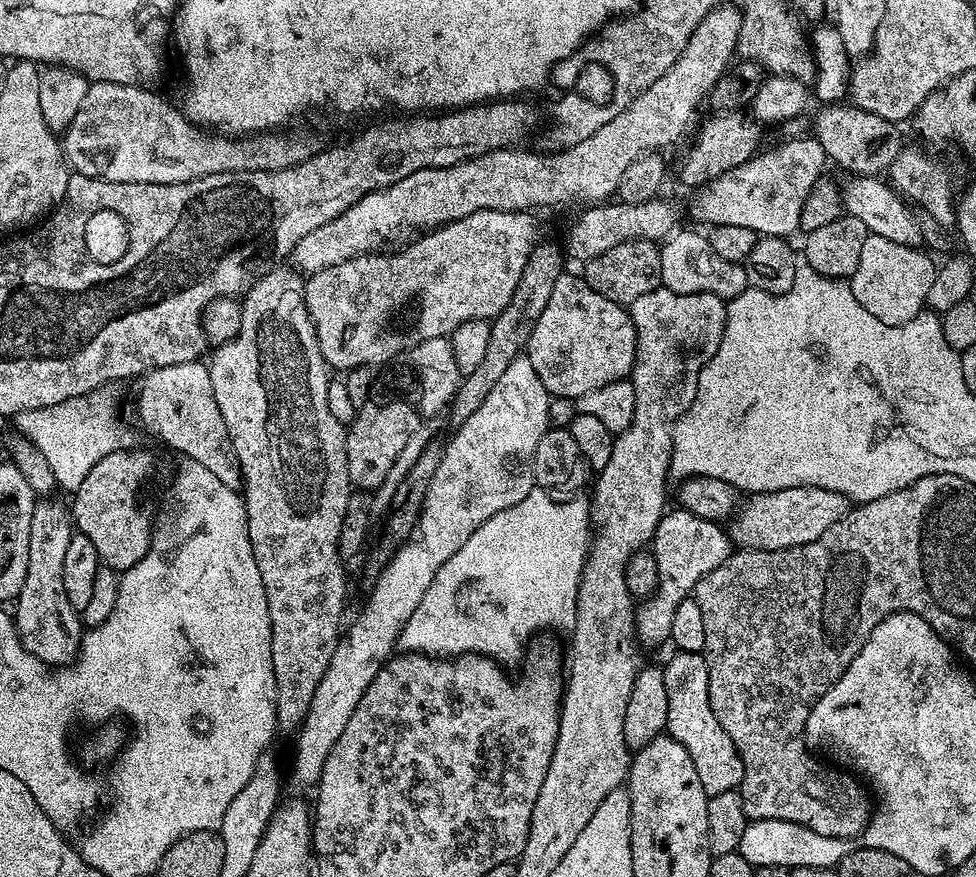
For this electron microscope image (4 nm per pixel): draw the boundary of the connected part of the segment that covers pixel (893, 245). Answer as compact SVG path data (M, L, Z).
M869 235L862 246L862 258L858 258L858 270L850 278L852 293L878 322L886 322L890 326L898 326L910 322L927 305L930 285L934 282L934 274L938 267L937 261L932 261L933 257L927 251L920 252L919 247L911 248L902 242L892 242L890 238Z

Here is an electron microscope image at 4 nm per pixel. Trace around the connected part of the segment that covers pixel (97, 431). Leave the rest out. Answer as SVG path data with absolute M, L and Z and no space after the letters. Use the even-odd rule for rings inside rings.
M99 391L89 392L86 396L79 396L73 400L67 400L61 404L56 404L50 410L40 410L35 413L36 421L32 424L30 439L32 445L39 450L50 462L50 470L54 474L57 485L61 489L65 488L68 494L75 493L78 486L82 486L82 478L90 474L90 470L102 458L106 458L111 452L121 451L124 440L124 432L120 429L120 420L116 417L116 404L108 396L100 396Z

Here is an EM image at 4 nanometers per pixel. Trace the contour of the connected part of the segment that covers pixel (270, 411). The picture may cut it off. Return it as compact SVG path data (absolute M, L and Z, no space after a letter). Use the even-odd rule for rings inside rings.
M288 266L273 267L276 268L273 272L265 271L259 278L253 279L250 287L243 293L240 305L242 330L238 330L238 334L229 344L221 344L213 351L216 353L213 354L212 360L210 359L208 369L210 382L214 386L214 399L218 401L218 410L222 410L222 418L226 418L228 437L240 463L242 495L248 519L248 533L254 550L254 562L258 562L258 574L262 574L262 586L266 586L266 602L270 610L270 630L272 631L270 654L276 683L276 722L281 733L292 734L299 729L300 723L306 718L310 710L310 702L314 698L314 690L318 690L318 682L322 682L322 674L326 674L326 666L330 666L330 658L334 658L336 643L340 641L342 635L340 619L344 616L344 599L348 596L348 576L340 565L342 557L338 550L338 530L342 530L342 518L346 518L346 502L352 497L354 488L349 481L346 466L345 425L340 424L338 418L330 414L330 406L326 406L330 369L328 363L322 358L314 322L306 310L304 280L299 271L284 267Z

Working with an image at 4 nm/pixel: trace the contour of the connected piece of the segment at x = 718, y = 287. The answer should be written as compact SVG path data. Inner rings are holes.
M677 231L660 244L662 254L662 278L661 285L674 294L714 294L719 300L725 302L742 294L750 285L748 283L748 269L744 264L726 262L714 254L707 235L701 232Z

